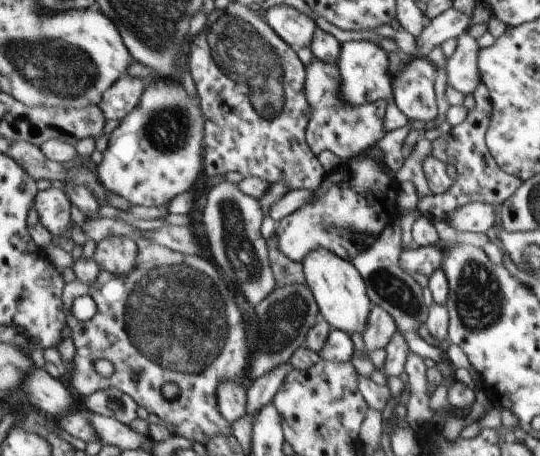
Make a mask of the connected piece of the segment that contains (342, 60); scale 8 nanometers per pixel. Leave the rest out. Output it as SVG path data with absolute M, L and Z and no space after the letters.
M363 41L347 42L341 45L336 64L340 72L340 100L347 107L361 107L368 103L386 100L383 131L388 133L409 123L407 117L397 108L393 98L392 76L388 74L388 53L379 46Z

